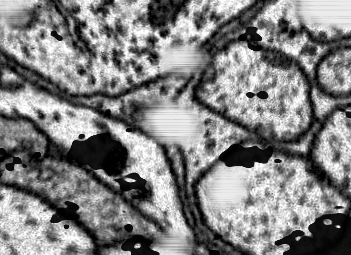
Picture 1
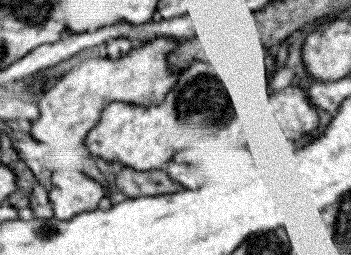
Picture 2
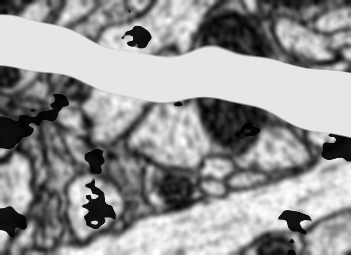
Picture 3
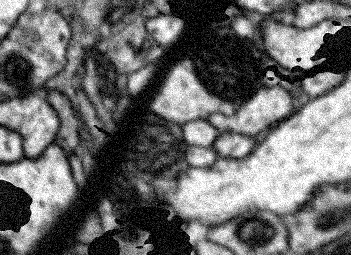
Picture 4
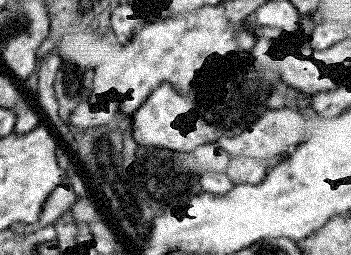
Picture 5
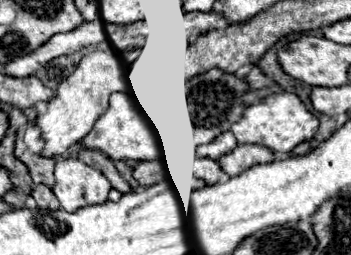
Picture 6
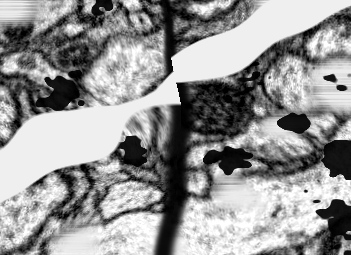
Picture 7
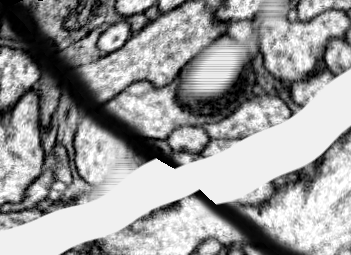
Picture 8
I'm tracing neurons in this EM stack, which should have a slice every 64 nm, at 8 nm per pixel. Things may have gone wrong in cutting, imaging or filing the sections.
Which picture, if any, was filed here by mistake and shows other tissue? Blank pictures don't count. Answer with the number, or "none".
1

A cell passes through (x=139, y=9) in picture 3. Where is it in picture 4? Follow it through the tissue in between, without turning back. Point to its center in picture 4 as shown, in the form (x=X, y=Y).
(x=169, y=30)

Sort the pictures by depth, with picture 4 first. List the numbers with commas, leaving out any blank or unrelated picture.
4, 5, 8, 3, 7, 2, 6

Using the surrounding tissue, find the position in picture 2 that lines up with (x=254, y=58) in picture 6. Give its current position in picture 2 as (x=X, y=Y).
(x=282, y=42)

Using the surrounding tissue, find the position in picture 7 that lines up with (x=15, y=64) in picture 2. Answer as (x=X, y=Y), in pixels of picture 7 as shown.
(x=47, y=33)

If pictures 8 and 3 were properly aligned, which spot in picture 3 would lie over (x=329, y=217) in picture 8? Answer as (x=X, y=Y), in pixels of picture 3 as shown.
(x=327, y=190)

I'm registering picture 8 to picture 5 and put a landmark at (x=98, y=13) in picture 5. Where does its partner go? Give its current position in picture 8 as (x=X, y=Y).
(x=87, y=30)

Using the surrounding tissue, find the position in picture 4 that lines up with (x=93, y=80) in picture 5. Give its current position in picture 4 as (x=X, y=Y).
(x=124, y=84)

